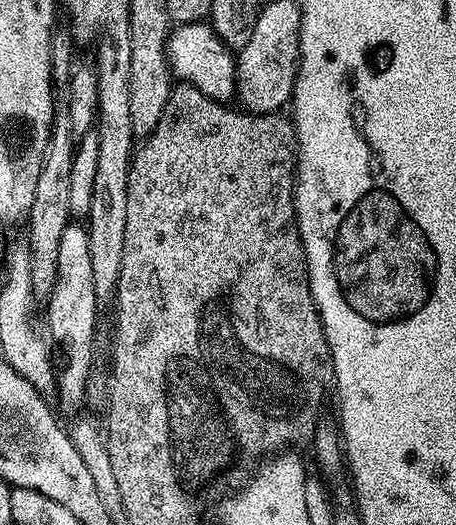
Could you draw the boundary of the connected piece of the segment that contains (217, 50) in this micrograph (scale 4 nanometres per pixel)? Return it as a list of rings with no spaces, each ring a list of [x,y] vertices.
[[[187,21],[178,24],[169,34],[165,45],[169,56],[169,67],[178,82],[193,85],[203,95],[222,103],[234,100],[237,92],[237,59],[234,50],[229,49],[223,39],[205,21]]]

